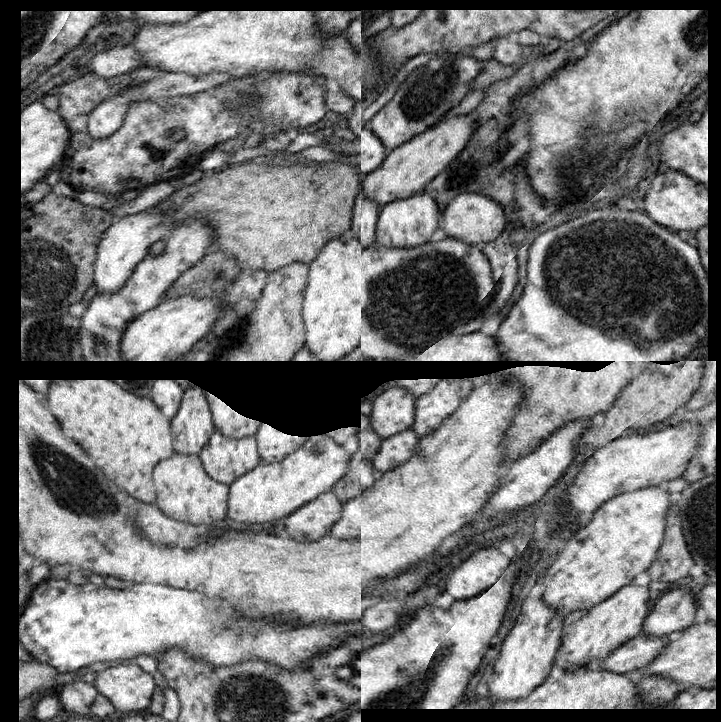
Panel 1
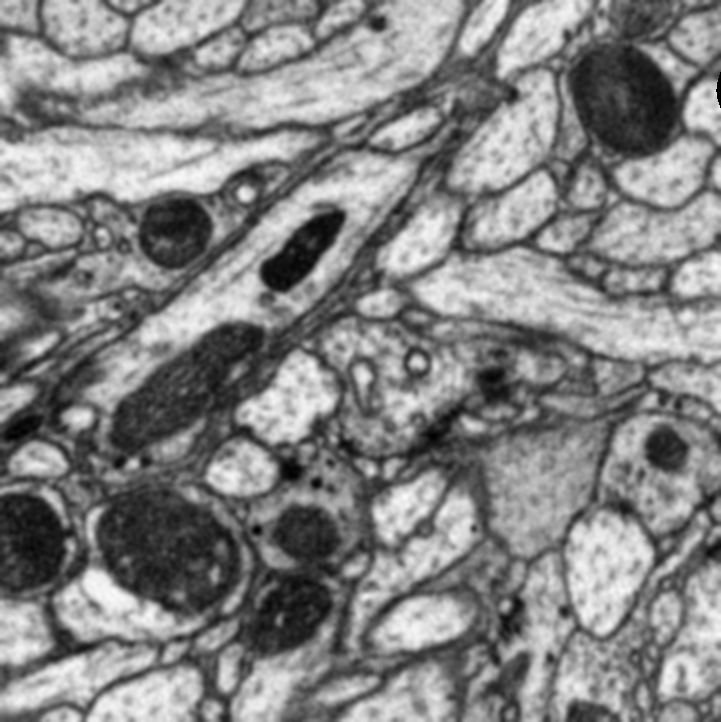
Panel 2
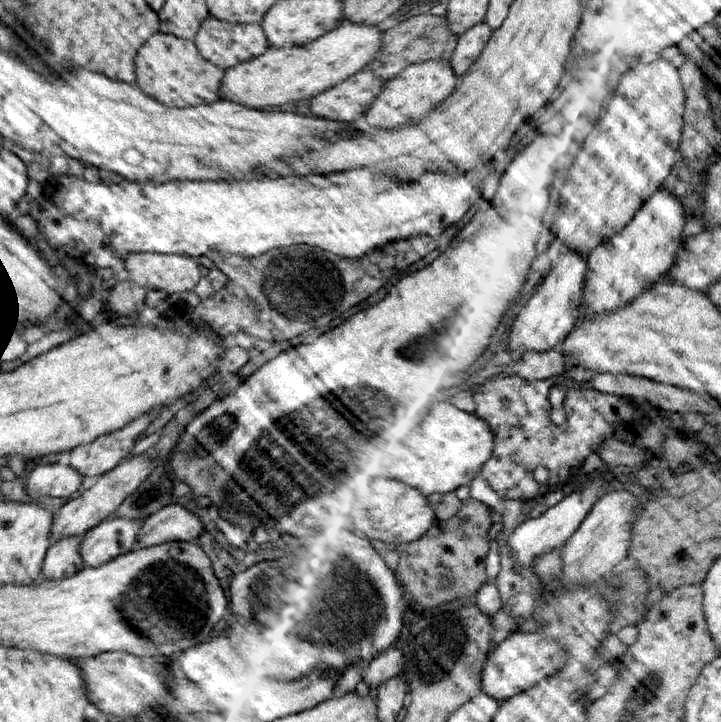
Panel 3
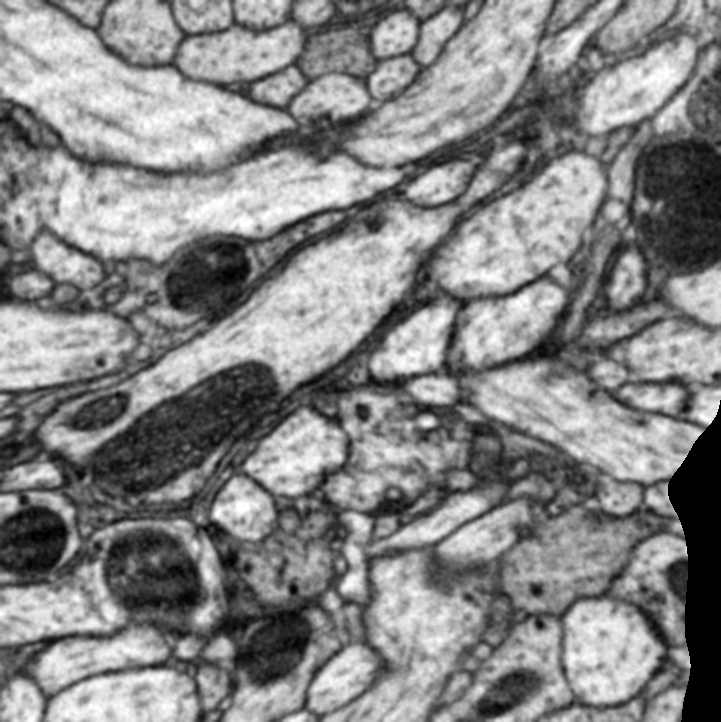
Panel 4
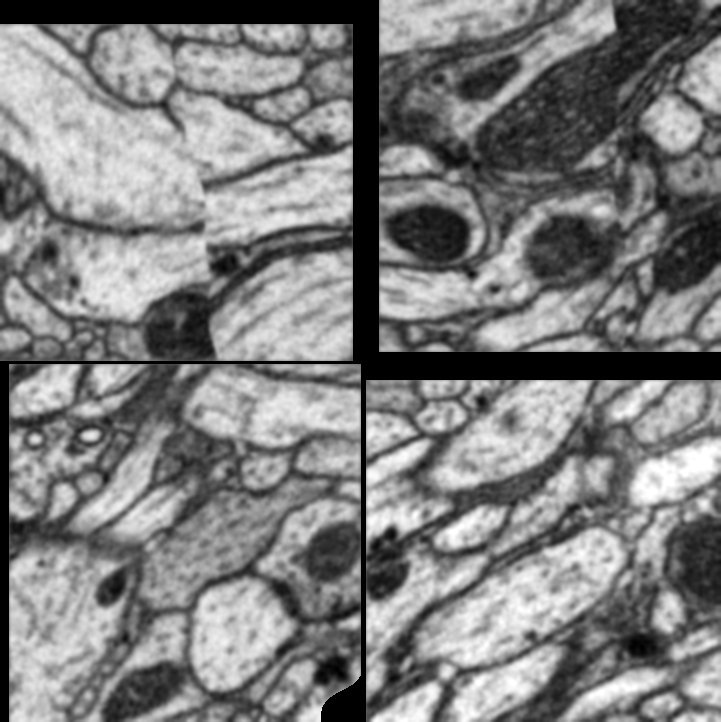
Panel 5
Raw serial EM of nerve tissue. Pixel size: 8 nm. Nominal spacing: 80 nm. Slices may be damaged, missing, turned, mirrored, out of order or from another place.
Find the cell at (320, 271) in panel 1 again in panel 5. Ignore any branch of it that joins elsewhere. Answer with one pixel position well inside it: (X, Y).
(241, 626)

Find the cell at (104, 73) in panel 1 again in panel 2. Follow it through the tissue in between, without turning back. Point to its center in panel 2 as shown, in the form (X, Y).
(378, 304)

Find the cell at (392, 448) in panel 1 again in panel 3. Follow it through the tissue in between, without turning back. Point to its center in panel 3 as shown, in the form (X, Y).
(470, 45)

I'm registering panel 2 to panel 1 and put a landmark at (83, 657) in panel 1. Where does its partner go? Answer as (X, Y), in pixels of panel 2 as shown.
(4, 206)

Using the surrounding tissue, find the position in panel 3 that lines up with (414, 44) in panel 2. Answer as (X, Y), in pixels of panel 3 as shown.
(526, 63)

